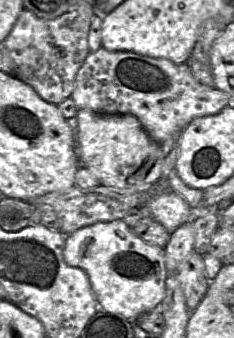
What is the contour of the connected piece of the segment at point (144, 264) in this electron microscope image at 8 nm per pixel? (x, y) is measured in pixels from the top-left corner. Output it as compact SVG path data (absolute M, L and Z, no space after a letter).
M122 219L95 223L67 235L63 257L69 266L86 272L102 309L128 321L160 306L165 297L164 248L144 242Z

